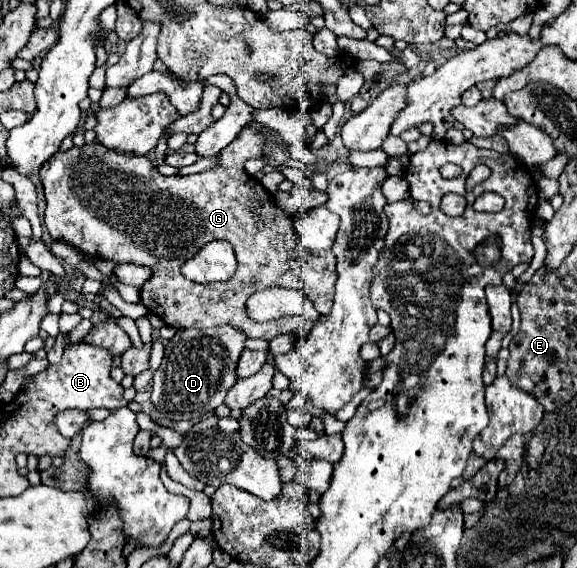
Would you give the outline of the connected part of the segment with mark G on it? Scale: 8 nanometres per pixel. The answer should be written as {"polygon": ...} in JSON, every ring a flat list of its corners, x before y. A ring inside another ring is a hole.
{"polygon":[[243,127,237,135,237,139,233,139,231,145,227,145,223,151,221,151,221,157,219,157,219,163,217,167,213,169,207,169,203,173,195,173,195,175,187,175,187,177,179,177,179,175,173,175,173,177,165,177,161,175,155,165,147,159,147,157,139,157,139,155,129,155,129,153,119,153,119,151,109,151,105,149,101,143,85,143,83,147,71,147,69,151,57,151,57,155,53,155,53,159,49,159,49,163,45,163,45,167,41,167,39,171,39,177,43,181,43,189,45,189,45,197,47,197,47,209,45,209,45,225,47,225,47,231,49,235,55,239,55,241,65,241,69,245,73,245,75,249,79,249,83,255,89,255,89,257,99,257,99,259,111,259,111,261,127,261,127,263,135,263,135,265,147,265,153,275,147,279,147,283,141,287,141,303,151,311,155,313,157,317,163,319,165,325,169,327,175,327,175,329,185,329,185,327,195,327,195,329,207,329,207,327,213,327,213,325,233,325,233,327,239,327,247,337,251,339,275,339,277,335,283,335,283,333,293,333,297,331,301,325,303,325,303,319,301,317,283,317,283,319,277,319,277,321,269,321,269,323,257,323,257,321,251,321,247,311,245,311,245,301,259,289,267,289,267,287,289,287,289,289,297,289,301,291,317,309,319,315,327,315,331,311,331,303,333,303,333,291,335,291,335,281,337,281,337,271,335,271,335,255,331,251,305,251,301,247,301,243,297,243,297,231,293,231,293,217,291,215,285,215,285,211,279,211,279,207,273,203,273,197,271,193,255,179,251,177,247,171,245,171,245,161,247,159,253,159,253,157,263,157,263,147,265,147,265,135,255,129,255,127],[213,240,226,240,233,245,235,249,235,257,237,257,237,271,233,273,231,279,227,281,217,281,217,283,193,283,193,281,187,281,183,275,181,275,181,265,185,263,185,260,194,256,197,251,200,250,205,244]]}

